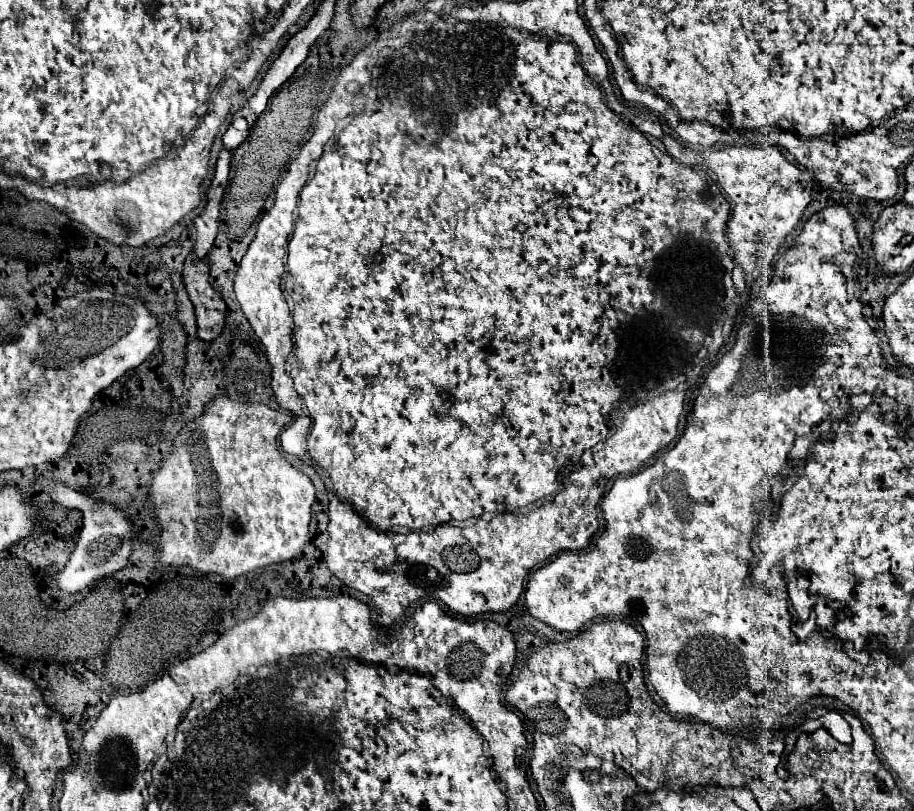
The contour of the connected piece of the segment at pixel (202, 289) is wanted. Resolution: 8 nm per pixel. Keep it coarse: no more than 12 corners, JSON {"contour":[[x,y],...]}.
{"contour":[[194,252],[184,284],[196,304],[198,338],[220,336],[226,304],[210,286],[210,262]]}

